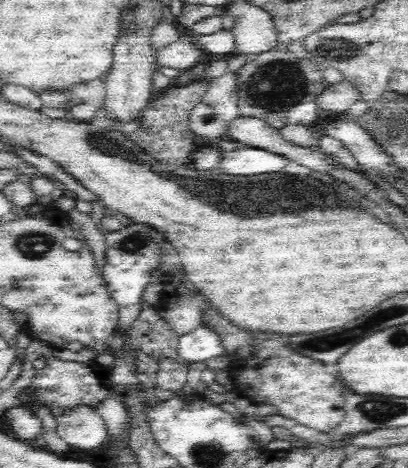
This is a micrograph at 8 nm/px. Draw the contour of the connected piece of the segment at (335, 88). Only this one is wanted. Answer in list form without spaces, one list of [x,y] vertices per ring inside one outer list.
[[[343,79],[323,89],[317,104],[324,117],[332,117],[345,114],[358,100],[361,100],[360,89],[356,87],[356,84]]]

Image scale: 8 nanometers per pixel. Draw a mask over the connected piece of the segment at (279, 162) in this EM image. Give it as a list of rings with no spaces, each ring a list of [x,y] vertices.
[[[244,146],[222,154],[221,172],[227,175],[252,176],[260,173],[280,172],[290,163],[285,156],[266,150]]]

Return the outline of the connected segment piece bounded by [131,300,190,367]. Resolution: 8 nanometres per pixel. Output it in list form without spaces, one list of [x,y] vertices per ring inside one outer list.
[[[142,300],[140,312],[131,324],[131,335],[135,348],[154,357],[156,361],[168,357],[186,367],[190,364],[177,356],[177,344],[181,336],[171,329],[164,317],[158,315],[157,306]]]

